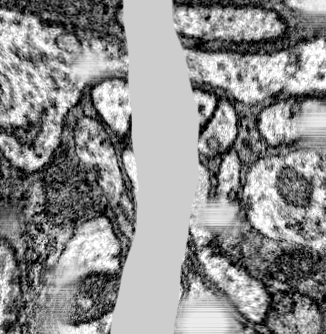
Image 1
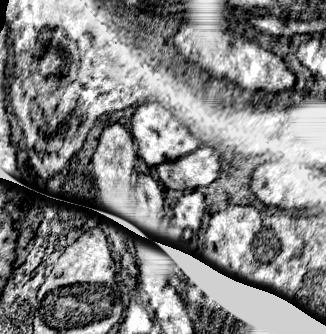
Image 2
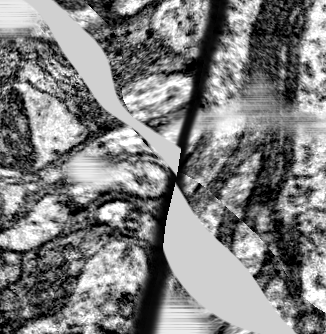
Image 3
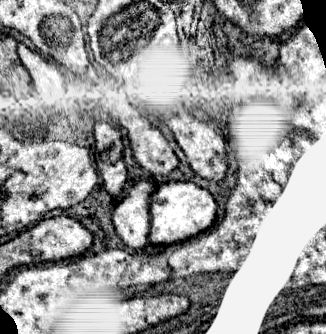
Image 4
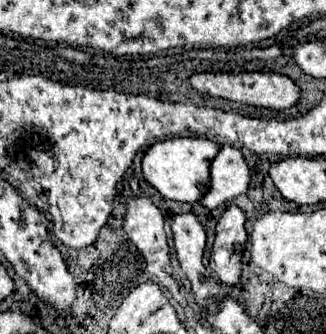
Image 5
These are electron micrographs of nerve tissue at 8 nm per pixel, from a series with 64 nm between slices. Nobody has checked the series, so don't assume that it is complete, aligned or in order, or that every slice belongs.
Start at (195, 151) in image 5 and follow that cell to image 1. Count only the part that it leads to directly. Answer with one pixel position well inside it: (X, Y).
(119, 102)

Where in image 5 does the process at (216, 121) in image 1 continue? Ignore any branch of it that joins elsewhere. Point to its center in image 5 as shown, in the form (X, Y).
(229, 175)

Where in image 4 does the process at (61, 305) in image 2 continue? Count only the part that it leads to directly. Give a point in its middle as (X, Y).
(131, 34)

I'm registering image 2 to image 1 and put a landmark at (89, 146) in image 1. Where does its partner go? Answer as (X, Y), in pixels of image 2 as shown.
(108, 151)

